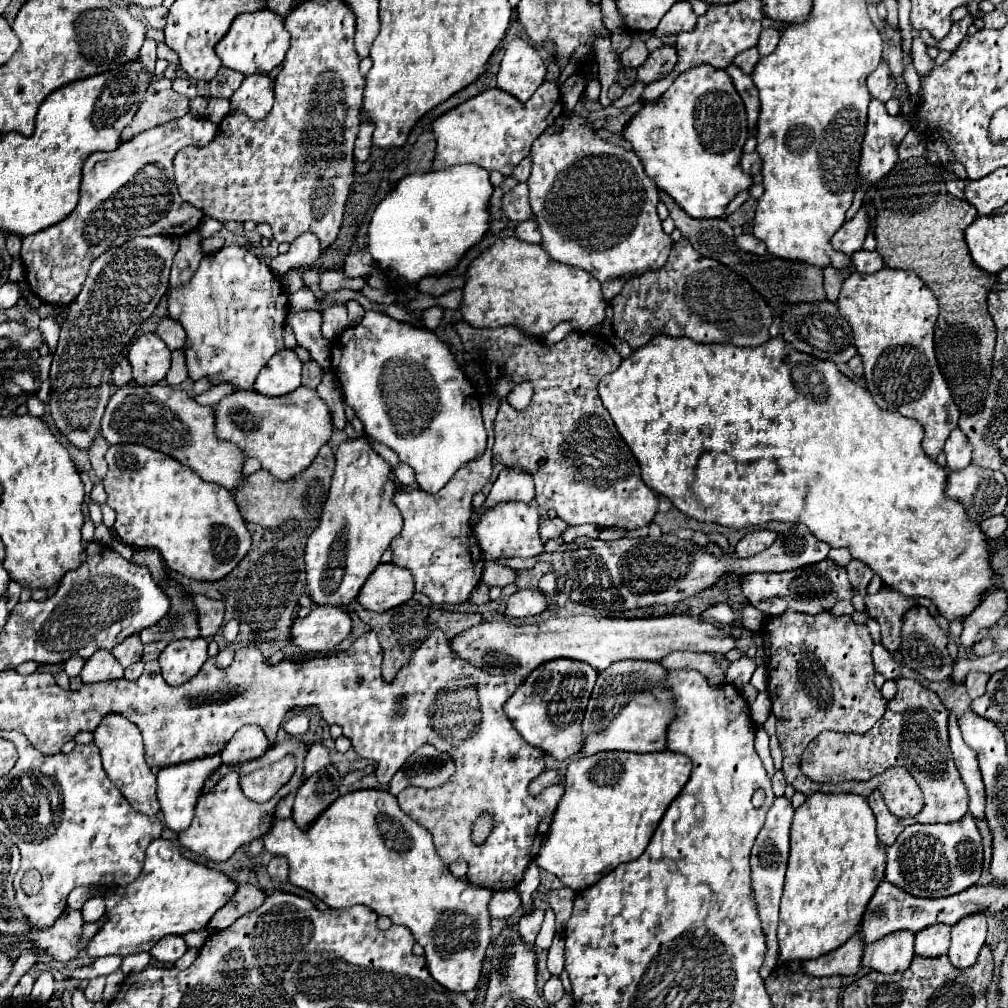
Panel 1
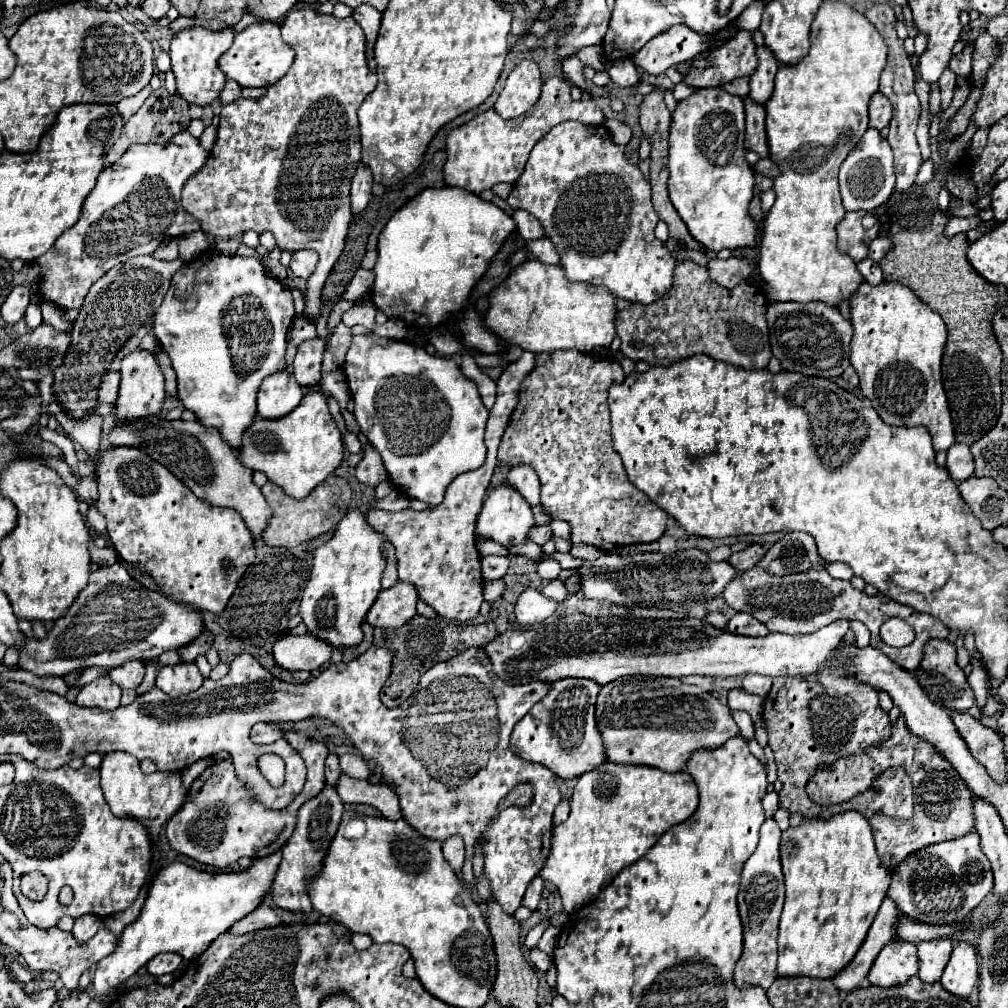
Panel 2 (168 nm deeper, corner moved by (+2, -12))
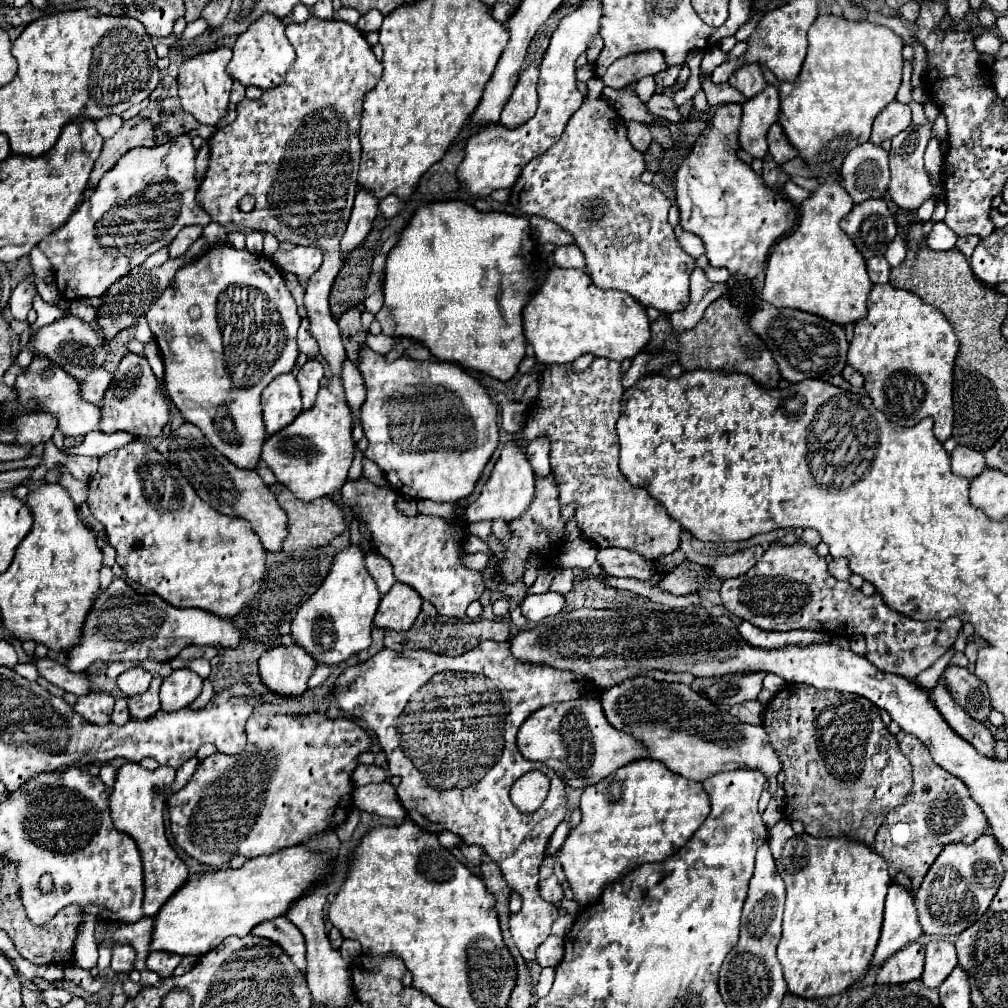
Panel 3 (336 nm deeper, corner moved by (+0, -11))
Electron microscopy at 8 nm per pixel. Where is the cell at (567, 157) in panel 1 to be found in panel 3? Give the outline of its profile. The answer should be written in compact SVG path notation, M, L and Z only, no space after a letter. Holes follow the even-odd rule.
M594 76L586 86L588 94L584 96L582 108L570 118L562 138L522 170L512 188L510 204L526 216L544 216L570 232L576 238L576 246L584 252L586 270L598 288L628 292L640 304L664 314L684 310L690 298L690 274L696 266L694 258L678 246L668 222L668 208L672 204L658 188L640 182L640 176L646 170L644 156L630 144L622 116L602 100L602 80Z

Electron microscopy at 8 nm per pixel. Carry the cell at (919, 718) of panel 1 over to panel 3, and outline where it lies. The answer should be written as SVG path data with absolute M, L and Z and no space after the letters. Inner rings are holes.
M900 732L896 736L902 754L912 764L912 790L896 810L892 810L880 826L874 842L874 852L880 854L890 866L890 878L894 884L906 888L912 896L920 888L928 866L940 856L948 844L972 844L976 838L988 832L982 808L972 800L966 784L942 770L930 756L928 748L912 734Z

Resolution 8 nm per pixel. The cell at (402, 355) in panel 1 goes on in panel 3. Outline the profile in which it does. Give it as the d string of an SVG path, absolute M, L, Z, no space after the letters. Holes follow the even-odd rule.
M370 348L360 352L358 368L368 388L368 398L360 408L364 434L368 438L364 458L376 462L384 470L392 488L402 496L434 502L458 502L472 496L500 438L496 422L498 406L492 402L486 388L458 364L436 360L416 362L408 358L386 362L384 356Z

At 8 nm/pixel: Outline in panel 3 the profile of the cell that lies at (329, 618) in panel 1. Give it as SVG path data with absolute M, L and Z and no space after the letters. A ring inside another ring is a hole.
M292 644L288 648L276 646L266 650L258 660L260 682L282 698L296 698L308 690L308 678L312 676L316 662L306 650Z

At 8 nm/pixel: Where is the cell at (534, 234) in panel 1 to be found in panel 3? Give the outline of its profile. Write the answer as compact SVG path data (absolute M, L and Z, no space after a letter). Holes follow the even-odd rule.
M560 246L554 252L554 262L560 268L586 268L584 254L580 254L578 246Z

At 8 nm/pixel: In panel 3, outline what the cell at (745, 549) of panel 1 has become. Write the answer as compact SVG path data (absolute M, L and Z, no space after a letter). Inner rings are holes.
M750 546L750 548L742 550L742 552L716 558L710 570L712 570L712 574L714 574L718 580L738 578L738 576L746 574L746 572L760 560L762 554L764 554L762 546Z

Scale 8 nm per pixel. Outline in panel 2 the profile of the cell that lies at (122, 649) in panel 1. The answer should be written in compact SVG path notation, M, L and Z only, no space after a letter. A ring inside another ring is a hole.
M130 661L130 663L124 663L124 665L110 669L108 675L122 689L136 689L144 677L144 663L142 661Z

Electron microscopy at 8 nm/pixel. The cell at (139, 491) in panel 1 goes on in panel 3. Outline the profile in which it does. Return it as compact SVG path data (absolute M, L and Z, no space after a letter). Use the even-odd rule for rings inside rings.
M136 440L136 442L130 442L126 444L124 448L118 448L118 450L112 450L108 454L104 454L100 458L100 468L96 472L96 476L90 480L90 494L88 494L88 506L90 506L90 512L96 520L100 520L106 528L106 538L108 538L108 544L114 546L116 550L116 562L118 566L122 568L124 576L132 582L138 582L142 586L146 586L150 592L158 594L162 600L166 600L168 604L172 604L174 608L200 608L200 610L206 610L206 612L212 612L220 618L234 618L238 612L242 612L248 602L258 594L260 590L260 584L264 580L264 572L266 572L266 550L260 542L260 538L256 538L256 532L252 530L252 526L248 526L248 522L244 522L242 518L232 518L232 516L224 516L216 510L212 510L212 506L208 506L204 500L200 500L200 496L196 494L196 490L190 486L190 482L180 474L180 470L176 466L172 466L148 440Z

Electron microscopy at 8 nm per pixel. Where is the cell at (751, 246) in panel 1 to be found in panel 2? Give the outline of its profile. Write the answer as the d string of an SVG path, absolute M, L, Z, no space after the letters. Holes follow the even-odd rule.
M730 257L726 261L710 259L708 271L710 271L710 279L730 289L754 273L754 263L746 257Z

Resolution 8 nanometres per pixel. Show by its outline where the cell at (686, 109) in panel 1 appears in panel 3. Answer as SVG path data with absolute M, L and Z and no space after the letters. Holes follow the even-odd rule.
M726 104L716 110L714 126L696 142L676 172L676 204L680 210L680 226L704 242L704 254L710 266L726 268L732 276L742 280L754 280L764 270L772 244L790 234L796 226L798 208L790 200L784 200L780 192L770 190L762 176L736 156L736 124L740 124L740 116L742 110L738 104Z

